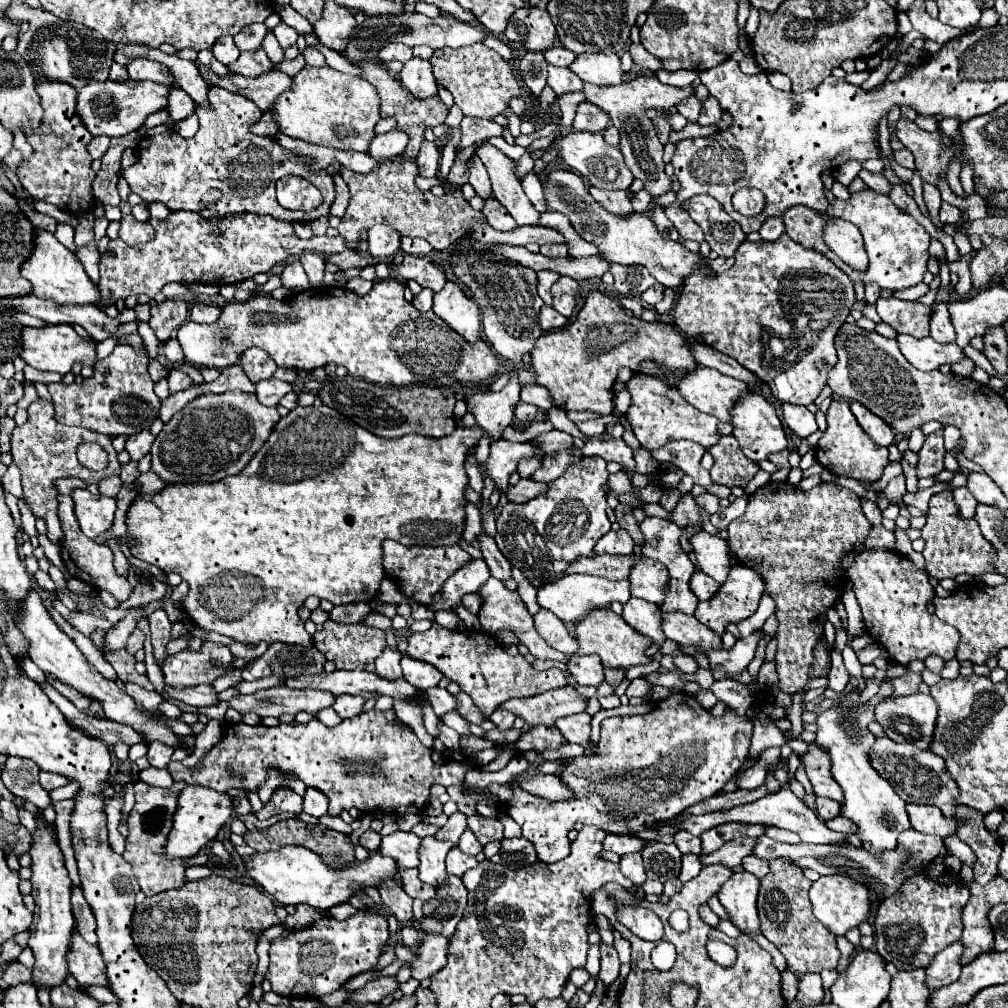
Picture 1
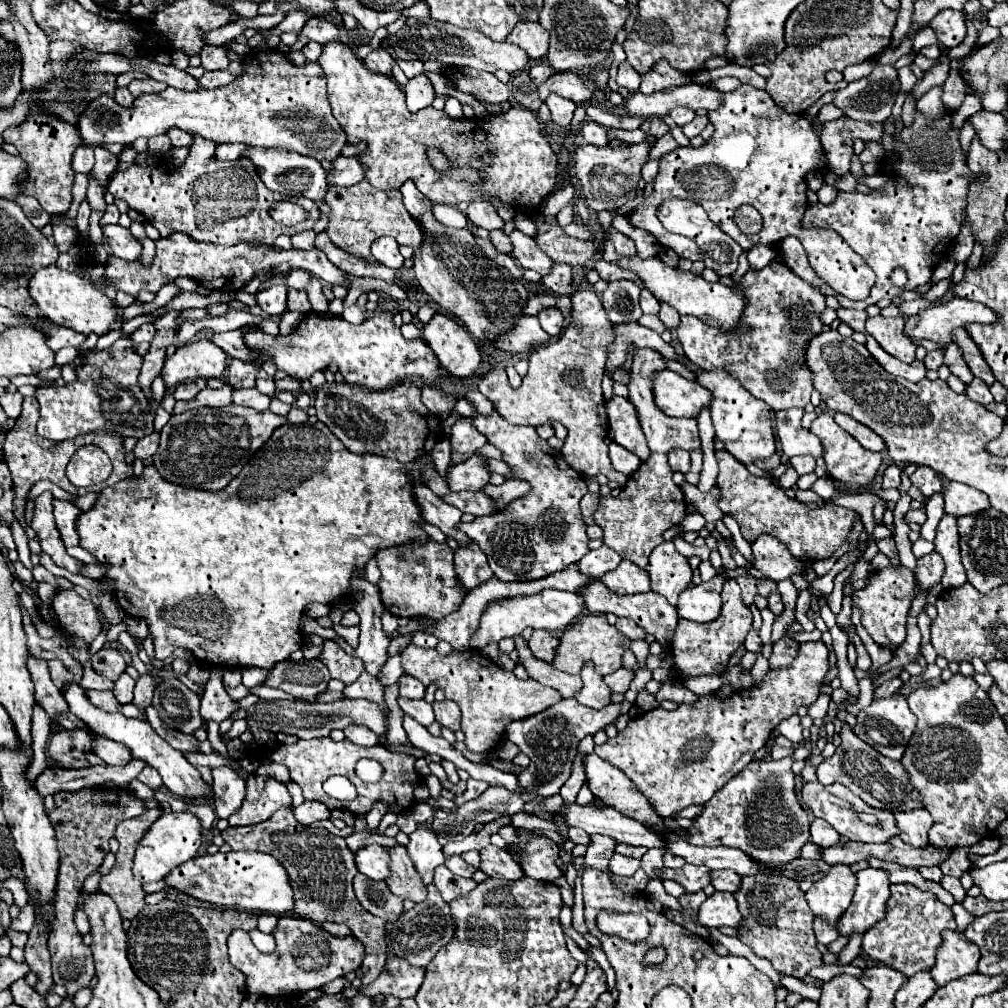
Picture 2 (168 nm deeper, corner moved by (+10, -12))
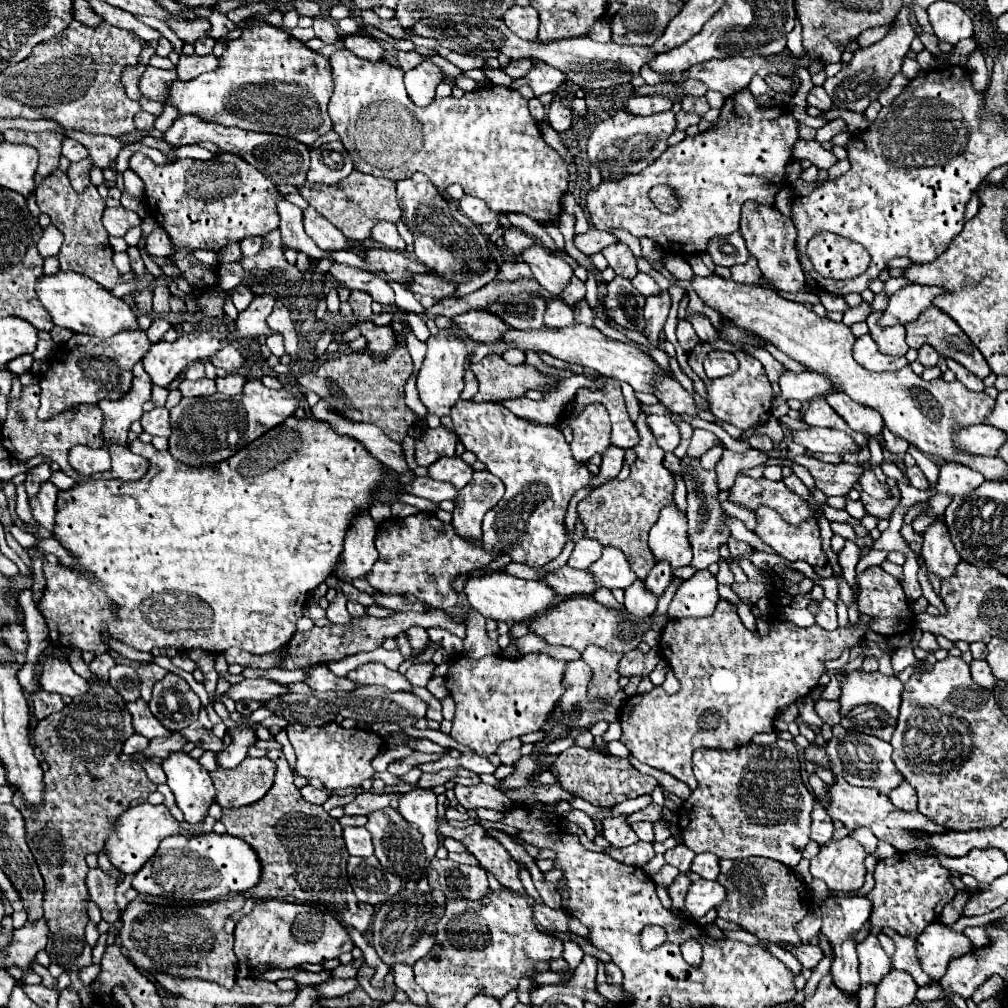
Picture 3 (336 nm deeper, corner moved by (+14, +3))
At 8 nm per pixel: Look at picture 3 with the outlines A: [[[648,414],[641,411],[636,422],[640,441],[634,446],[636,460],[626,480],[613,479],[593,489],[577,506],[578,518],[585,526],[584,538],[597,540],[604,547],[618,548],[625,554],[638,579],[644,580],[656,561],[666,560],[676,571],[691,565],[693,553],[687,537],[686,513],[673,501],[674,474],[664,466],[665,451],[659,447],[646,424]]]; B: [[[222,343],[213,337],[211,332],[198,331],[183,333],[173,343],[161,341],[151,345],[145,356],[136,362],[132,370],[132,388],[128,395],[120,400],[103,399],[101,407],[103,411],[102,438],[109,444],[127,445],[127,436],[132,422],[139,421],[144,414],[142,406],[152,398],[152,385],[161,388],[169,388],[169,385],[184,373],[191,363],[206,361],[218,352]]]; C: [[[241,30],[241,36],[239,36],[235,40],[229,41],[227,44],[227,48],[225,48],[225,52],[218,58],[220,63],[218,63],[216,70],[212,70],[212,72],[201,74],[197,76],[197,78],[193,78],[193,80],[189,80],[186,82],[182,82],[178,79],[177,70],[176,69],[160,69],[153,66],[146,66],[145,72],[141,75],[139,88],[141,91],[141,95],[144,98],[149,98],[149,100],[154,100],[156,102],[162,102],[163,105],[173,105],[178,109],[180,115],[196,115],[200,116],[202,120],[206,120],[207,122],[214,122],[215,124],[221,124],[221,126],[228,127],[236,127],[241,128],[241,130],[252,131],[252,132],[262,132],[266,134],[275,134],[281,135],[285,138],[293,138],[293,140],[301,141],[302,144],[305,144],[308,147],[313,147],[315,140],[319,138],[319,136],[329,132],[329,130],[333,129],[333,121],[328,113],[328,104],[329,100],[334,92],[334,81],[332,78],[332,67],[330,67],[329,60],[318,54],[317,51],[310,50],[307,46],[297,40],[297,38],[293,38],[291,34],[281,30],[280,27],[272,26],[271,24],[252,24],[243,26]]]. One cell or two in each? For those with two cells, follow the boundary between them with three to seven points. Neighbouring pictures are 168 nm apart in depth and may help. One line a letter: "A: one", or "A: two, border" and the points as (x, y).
A: two, border (672, 501), (660, 510), (647, 534), (649, 549), (655, 561)
B: two, border (141, 361), (142, 367), (152, 384)
C: two, border (177, 79), (168, 87), (166, 104)

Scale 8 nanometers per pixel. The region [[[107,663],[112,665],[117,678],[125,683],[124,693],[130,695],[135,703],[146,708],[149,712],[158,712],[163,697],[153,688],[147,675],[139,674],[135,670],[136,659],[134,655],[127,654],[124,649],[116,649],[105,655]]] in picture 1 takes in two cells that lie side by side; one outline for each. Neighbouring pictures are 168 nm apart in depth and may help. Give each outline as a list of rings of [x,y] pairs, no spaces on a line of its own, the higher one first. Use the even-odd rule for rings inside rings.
[[[116,649],[105,655],[107,663],[112,665],[115,672],[117,672],[117,678],[121,679],[123,683],[135,683],[147,691],[154,691],[153,684],[148,679],[147,675],[139,674],[135,670],[136,659],[134,655],[127,654],[124,649]]]
[[[125,683],[124,693],[130,695],[135,703],[139,706],[146,708],[149,712],[158,712],[159,705],[163,703],[163,697],[156,690],[147,691],[135,683]]]

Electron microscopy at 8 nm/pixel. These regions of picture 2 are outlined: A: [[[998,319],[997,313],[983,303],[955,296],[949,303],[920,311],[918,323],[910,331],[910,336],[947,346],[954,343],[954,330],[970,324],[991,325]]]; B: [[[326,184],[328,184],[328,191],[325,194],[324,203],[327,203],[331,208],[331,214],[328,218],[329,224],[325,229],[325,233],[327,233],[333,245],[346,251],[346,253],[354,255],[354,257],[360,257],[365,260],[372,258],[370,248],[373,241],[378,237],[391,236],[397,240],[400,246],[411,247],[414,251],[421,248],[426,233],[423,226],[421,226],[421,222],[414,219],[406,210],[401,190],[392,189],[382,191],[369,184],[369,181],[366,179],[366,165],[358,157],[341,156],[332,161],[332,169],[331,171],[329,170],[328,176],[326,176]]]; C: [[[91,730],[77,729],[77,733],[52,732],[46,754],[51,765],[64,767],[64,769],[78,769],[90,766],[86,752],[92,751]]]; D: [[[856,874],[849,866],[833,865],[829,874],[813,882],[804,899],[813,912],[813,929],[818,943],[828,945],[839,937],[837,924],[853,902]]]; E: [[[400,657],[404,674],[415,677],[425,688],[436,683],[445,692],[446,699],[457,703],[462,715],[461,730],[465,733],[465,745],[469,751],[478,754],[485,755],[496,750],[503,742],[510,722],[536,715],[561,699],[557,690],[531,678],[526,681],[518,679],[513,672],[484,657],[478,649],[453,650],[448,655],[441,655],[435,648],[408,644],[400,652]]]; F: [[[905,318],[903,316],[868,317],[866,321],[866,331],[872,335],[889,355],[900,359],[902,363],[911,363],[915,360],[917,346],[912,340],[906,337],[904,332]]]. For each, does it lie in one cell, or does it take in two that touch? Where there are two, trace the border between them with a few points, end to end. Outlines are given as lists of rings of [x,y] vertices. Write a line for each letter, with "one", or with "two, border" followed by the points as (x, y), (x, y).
A: one
B: two, border (365, 178), (350, 186), (328, 186)
C: one
D: two, border (814, 916), (822, 918), (835, 928)
E: one
F: one

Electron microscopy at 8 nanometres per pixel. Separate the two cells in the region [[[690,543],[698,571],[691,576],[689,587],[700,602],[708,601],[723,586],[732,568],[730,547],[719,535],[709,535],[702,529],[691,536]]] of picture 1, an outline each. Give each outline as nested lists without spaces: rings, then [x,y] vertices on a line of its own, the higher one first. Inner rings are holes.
[[[699,529],[691,536],[690,543],[693,546],[692,551],[695,552],[698,571],[702,571],[703,574],[715,579],[720,586],[723,586],[732,568],[728,542],[719,535],[709,535],[707,531]]]
[[[697,571],[691,576],[689,587],[701,602],[712,599],[717,591],[719,591],[720,584],[715,579],[703,574],[702,571]]]

